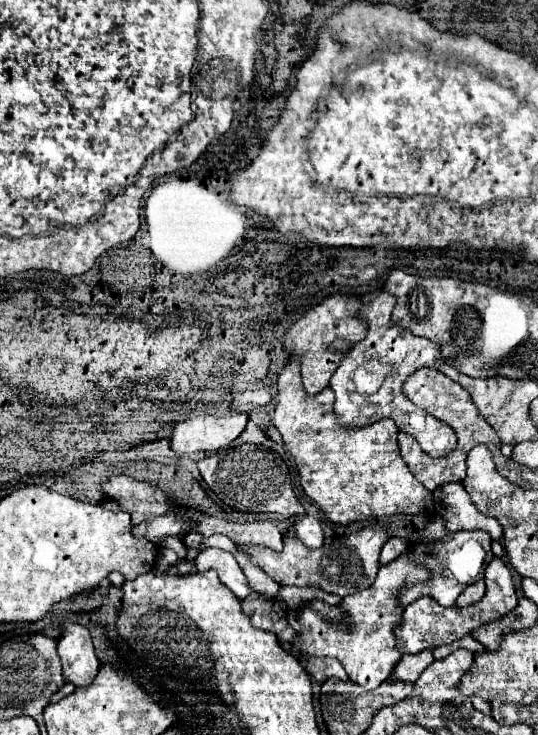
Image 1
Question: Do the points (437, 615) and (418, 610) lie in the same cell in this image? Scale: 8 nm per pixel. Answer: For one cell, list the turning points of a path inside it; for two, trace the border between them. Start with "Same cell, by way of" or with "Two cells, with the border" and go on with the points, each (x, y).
Same cell, by way of (422, 618)

